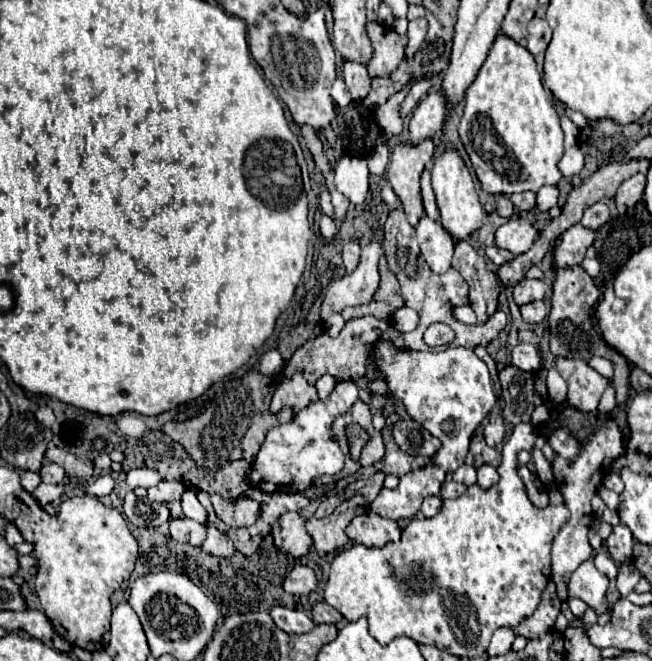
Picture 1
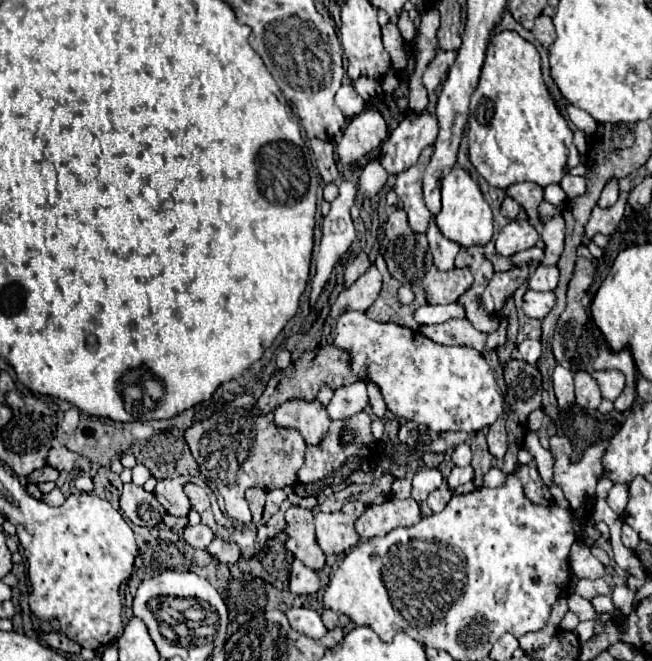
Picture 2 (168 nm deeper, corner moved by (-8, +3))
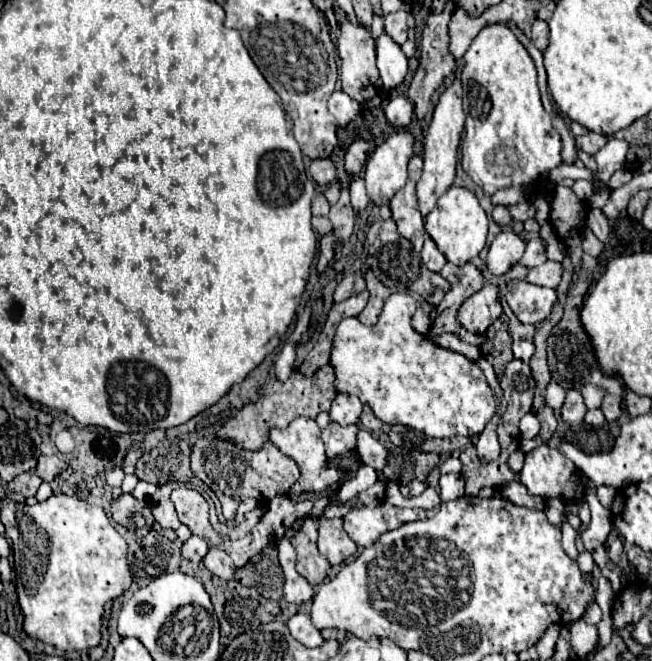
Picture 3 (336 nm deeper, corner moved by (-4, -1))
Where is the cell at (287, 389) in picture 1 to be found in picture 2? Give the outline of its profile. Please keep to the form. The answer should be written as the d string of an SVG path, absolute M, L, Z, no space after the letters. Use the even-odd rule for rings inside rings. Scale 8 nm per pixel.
M287 400L275 408L275 424L277 426L293 426L301 432L307 444L317 444L325 436L331 418L325 412L325 406L315 400Z

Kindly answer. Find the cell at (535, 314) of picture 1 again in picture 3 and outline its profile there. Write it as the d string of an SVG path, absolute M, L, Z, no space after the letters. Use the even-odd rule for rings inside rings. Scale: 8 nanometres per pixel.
M511 280L507 282L505 298L519 322L537 324L551 314L557 292L553 288L537 286L527 280Z

